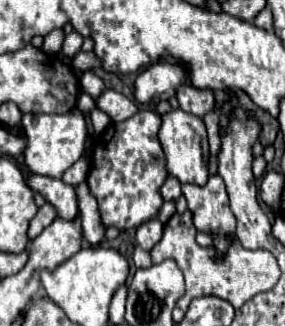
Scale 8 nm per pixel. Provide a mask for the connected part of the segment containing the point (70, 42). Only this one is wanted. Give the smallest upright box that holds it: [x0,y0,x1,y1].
[63,32,83,58]

